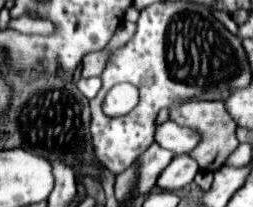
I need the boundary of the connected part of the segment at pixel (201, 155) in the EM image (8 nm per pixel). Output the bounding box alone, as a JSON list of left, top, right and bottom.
[171,100,237,172]

